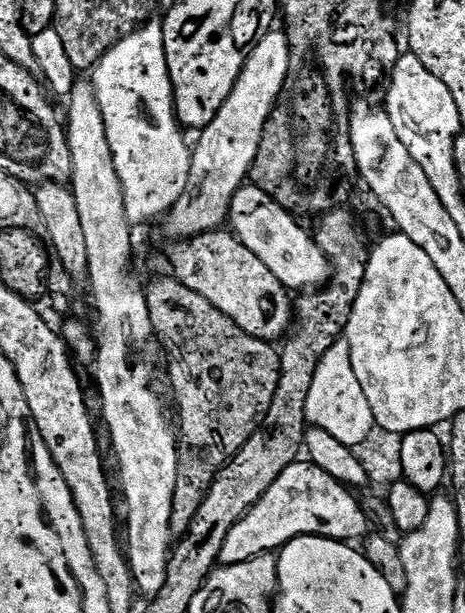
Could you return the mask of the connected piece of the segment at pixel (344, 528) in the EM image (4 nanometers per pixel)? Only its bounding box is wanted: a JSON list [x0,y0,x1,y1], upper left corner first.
[220,459,368,565]

